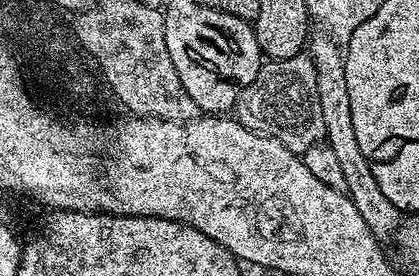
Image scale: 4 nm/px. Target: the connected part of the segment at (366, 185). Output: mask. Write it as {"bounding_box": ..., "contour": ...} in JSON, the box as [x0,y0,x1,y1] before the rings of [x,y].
{"bounding_box":[309,32,401,240],"contour":[[[316,32],[316,34],[312,33],[309,38],[309,56],[317,68],[317,98],[321,100],[321,114],[325,116],[325,130],[327,132],[325,141],[327,145],[333,148],[333,153],[337,156],[338,162],[341,163],[347,185],[345,193],[348,198],[353,200],[357,212],[361,212],[361,220],[365,220],[365,224],[371,226],[371,233],[380,240],[386,239],[386,234],[387,237],[394,235],[395,231],[399,229],[401,211],[395,207],[393,200],[389,200],[389,196],[385,196],[385,192],[381,192],[381,184],[377,184],[377,176],[373,176],[373,168],[369,164],[369,160],[365,160],[365,156],[357,144],[357,135],[353,133],[353,111],[349,109],[349,87],[345,85],[344,51],[341,49],[340,43],[333,41],[330,36]]]}

